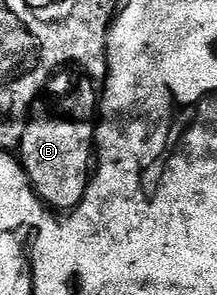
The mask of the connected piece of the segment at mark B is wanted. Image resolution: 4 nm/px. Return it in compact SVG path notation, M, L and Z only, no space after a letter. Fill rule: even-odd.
M82 77L55 107L40 111L26 120L20 162L34 186L34 192L47 207L58 213L73 211L80 205L86 186L90 184L92 160L96 155L94 132L100 115L99 88L95 80Z

